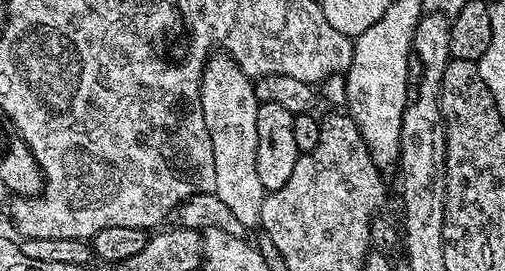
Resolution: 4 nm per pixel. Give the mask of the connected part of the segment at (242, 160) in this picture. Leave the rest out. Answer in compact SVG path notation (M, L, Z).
M225 53L211 54L202 74L200 105L204 113L204 125L212 141L212 161L216 161L213 192L246 229L256 227L261 222L259 213L266 196L260 173L256 173L256 113L259 102L254 83L240 69L238 62Z

